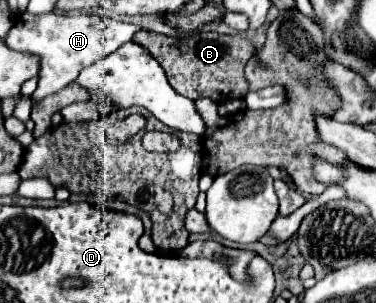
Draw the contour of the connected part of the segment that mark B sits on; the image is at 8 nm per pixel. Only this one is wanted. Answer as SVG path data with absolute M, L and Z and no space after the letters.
M138 30L132 42L146 46L146 50L150 50L150 56L154 56L158 64L164 68L170 86L178 94L190 100L210 98L216 104L222 104L234 98L244 98L248 92L244 66L256 52L256 46L250 38L242 34L230 36L230 34L216 34L216 32L200 32L188 38L172 38L164 34Z

